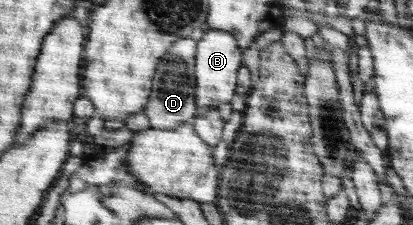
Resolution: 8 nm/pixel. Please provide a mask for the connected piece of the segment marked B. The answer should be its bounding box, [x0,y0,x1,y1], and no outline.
[197,29,240,112]

